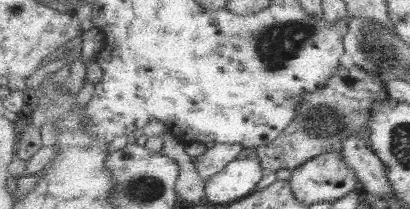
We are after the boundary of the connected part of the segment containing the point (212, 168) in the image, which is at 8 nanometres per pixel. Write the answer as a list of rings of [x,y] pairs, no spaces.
[[[214,144],[213,147],[197,156],[194,161],[197,173],[203,179],[203,182],[208,182],[215,174],[222,172],[227,163],[231,163],[239,156],[239,152],[243,152],[243,145],[227,145]]]

